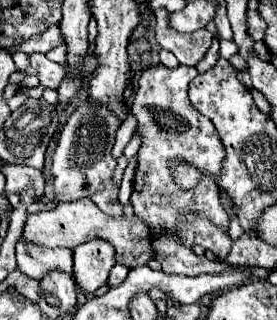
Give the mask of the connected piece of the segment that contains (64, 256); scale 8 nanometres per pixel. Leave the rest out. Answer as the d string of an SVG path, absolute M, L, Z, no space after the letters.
M17 242L17 268L35 280L43 280L51 272L73 276L73 254L67 248L45 250Z

